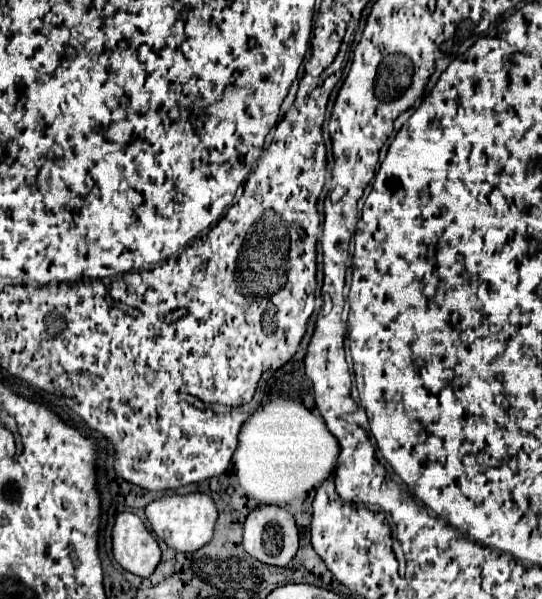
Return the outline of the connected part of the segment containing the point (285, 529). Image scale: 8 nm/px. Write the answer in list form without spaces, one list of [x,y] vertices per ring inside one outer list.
[[[264,505],[260,509],[254,509],[252,513],[248,513],[248,517],[244,521],[242,545],[244,545],[246,553],[256,557],[258,561],[262,561],[266,565],[274,565],[274,567],[286,567],[300,545],[296,521],[286,509],[276,507],[276,505]]]

